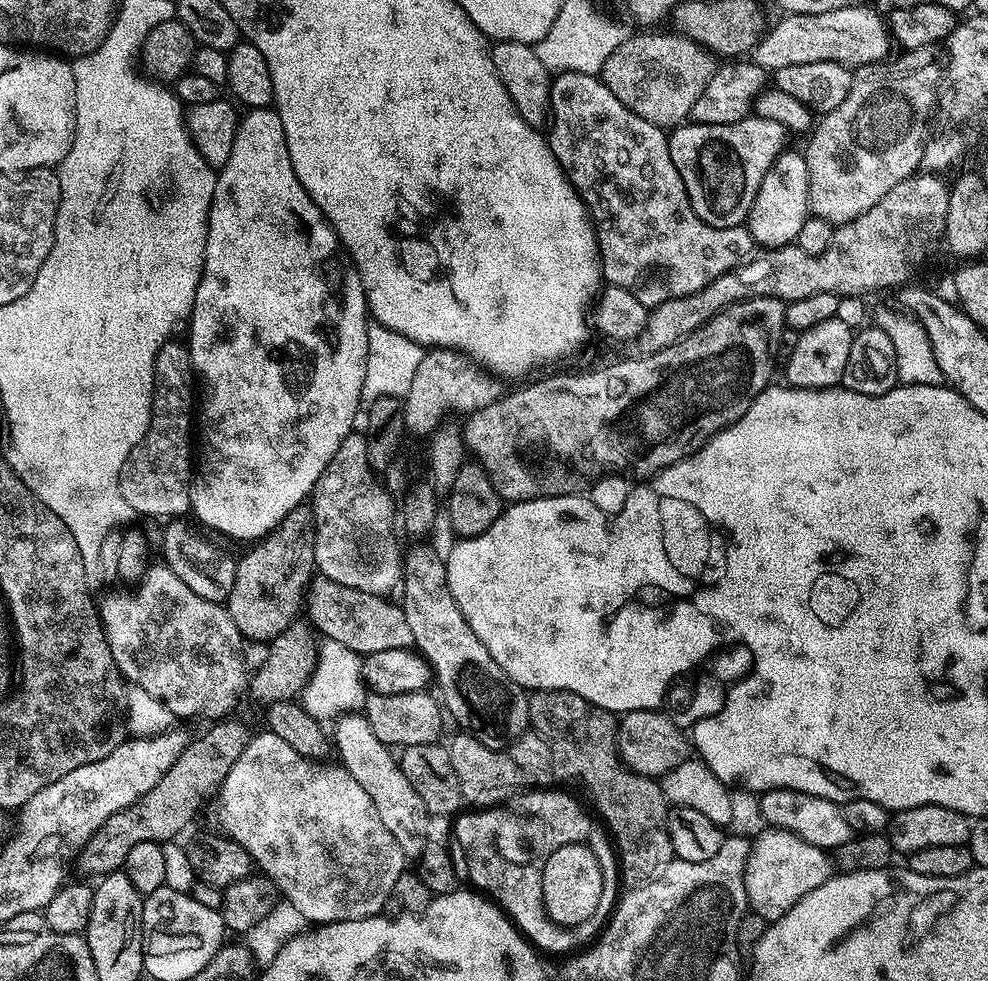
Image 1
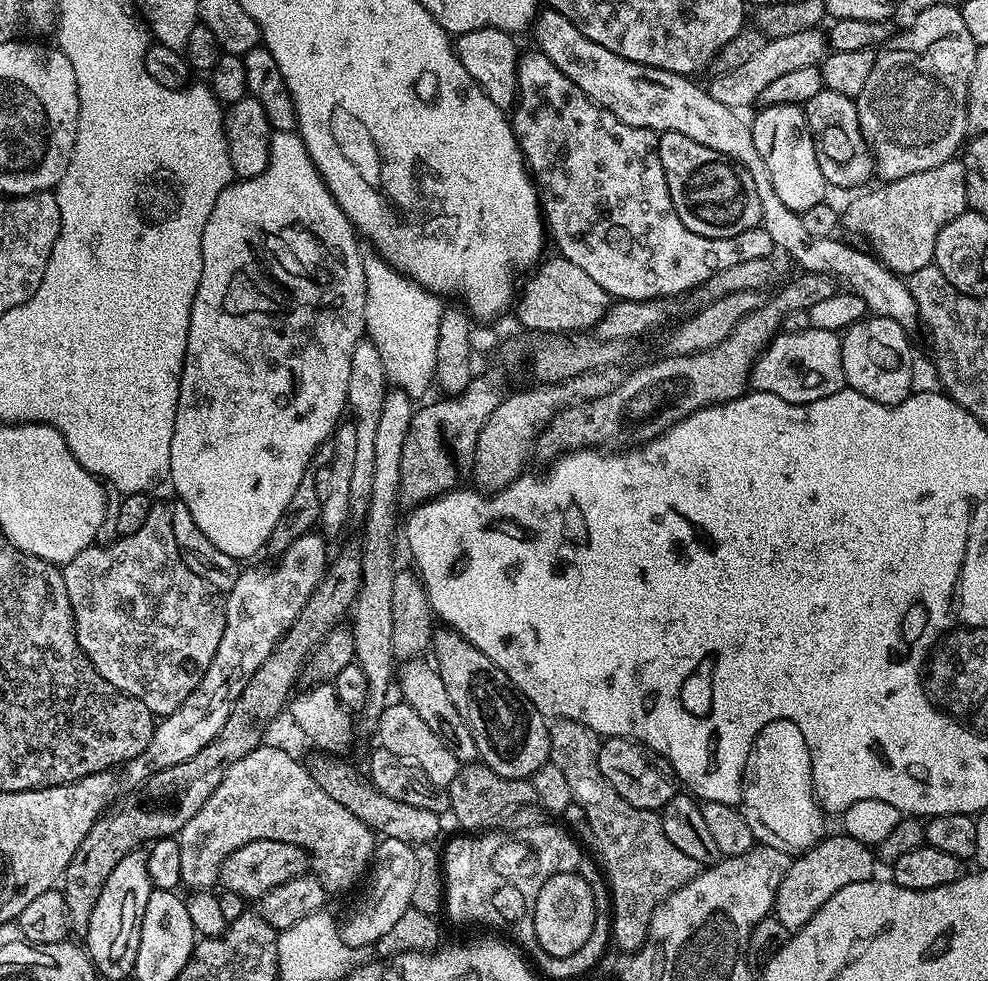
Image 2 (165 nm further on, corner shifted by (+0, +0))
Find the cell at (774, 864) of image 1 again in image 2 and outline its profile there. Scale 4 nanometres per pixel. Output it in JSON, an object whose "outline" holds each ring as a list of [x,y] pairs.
{"outline":[[[843,834],[825,835],[820,843],[809,848],[807,852],[799,853],[789,863],[782,882],[774,889],[772,912],[789,930],[806,926],[806,922],[810,922],[816,911],[826,902],[830,902],[830,898],[834,898],[834,894],[842,890],[842,886],[873,879],[875,872],[872,871],[876,864],[878,865],[877,857],[869,845]]]}

